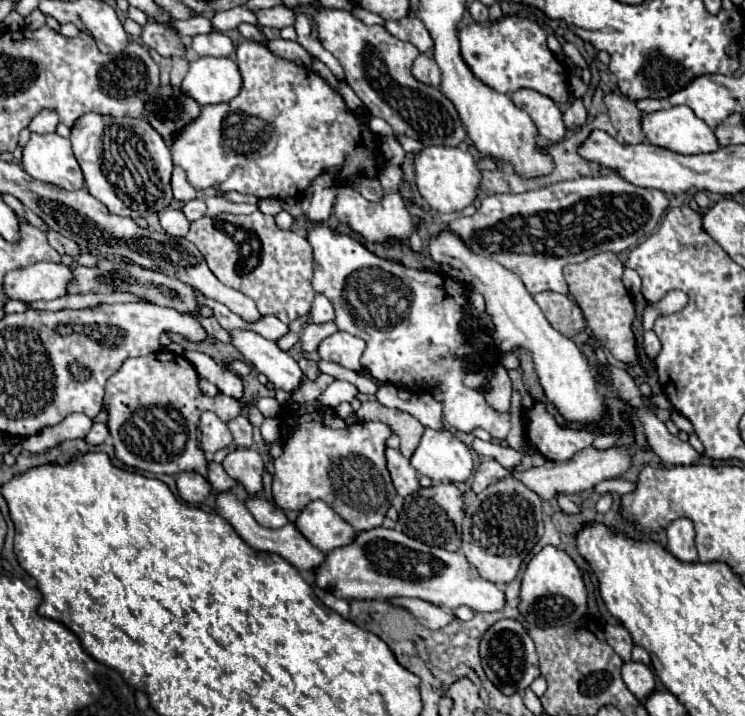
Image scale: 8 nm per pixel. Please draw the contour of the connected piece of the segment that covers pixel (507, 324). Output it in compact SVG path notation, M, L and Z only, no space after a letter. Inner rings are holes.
M442 230L440 234L428 236L428 254L436 264L448 264L464 274L464 284L472 292L480 292L486 300L486 312L490 314L494 322L494 340L496 346L508 352L510 348L522 346L532 352L534 366L540 378L540 384L544 388L546 398L558 408L558 412L572 424L586 424L586 426L602 426L604 422L604 404L602 396L596 392L594 376L588 368L586 358L582 356L576 342L562 336L558 330L550 326L550 322L544 318L542 310L534 302L532 294L526 290L522 280L500 266L498 262L492 262L492 258L480 258L480 254L472 254L460 238L456 238L456 232Z

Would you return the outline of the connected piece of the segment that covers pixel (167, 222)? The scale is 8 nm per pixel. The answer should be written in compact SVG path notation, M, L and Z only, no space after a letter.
M164 210L160 212L160 226L170 236L186 236L188 234L188 220L182 210Z

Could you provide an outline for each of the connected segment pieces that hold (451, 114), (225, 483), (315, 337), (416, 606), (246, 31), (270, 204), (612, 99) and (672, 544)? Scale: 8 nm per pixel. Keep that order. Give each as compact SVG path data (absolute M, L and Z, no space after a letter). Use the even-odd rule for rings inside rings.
M318 6L316 14L312 18L312 28L318 32L320 44L328 52L332 52L336 56L336 60L342 64L348 86L360 96L366 110L374 116L384 118L392 126L394 132L412 136L414 140L422 142L424 146L458 146L466 138L466 130L464 130L452 102L440 90L420 84L412 76L410 66L412 66L414 58L420 54L416 50L416 46L412 46L410 42L400 42L398 38L392 38L392 34L388 34L388 30L384 30L384 26L366 26L362 20L352 16L348 10L340 10L340 8Z
M216 462L208 464L208 480L210 480L214 490L230 490L230 488L234 488L238 484L234 478L230 478L224 472L222 464L216 464Z
M326 322L326 324L308 324L308 326L302 330L302 338L300 338L302 350L314 354L316 348L318 348L318 344L320 344L324 338L332 336L336 330L338 330L338 328L336 328L334 322Z
M394 598L392 604L396 606L404 606L406 610L410 610L418 622L430 630L438 630L438 628L444 628L448 626L452 620L454 620L454 614L446 612L444 608L440 606L434 606L430 602L424 602L424 600L418 600L418 598Z
M240 24L240 26L238 26L238 30L242 32L242 36L252 38L254 42L260 42L262 46L266 46L266 44L268 44L268 40L266 40L264 32L262 32L258 26L254 26L254 24Z
M266 198L266 200L260 200L260 202L258 202L258 210L264 212L264 214L270 214L270 216L276 216L282 208L280 208L280 202L278 202L278 200Z
M606 92L604 104L608 108L614 128L622 134L624 142L628 142L628 144L644 142L644 134L640 130L640 114L642 112L636 108L634 102L630 102L624 94Z
M688 518L674 520L668 526L668 550L680 562L696 562L696 546L694 546L694 526Z

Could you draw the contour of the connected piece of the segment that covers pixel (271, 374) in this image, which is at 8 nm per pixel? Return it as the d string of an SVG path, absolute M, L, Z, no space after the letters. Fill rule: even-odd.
M232 330L232 344L242 352L258 372L266 374L276 390L294 392L302 382L302 370L298 362L278 348L276 342L262 338L250 330Z

